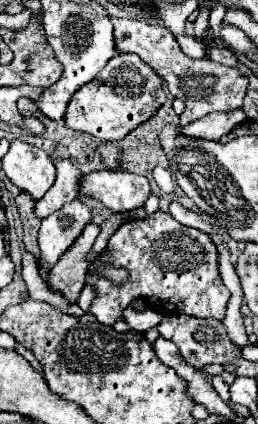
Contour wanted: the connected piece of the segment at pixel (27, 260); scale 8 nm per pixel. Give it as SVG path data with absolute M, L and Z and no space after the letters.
M24 253L22 255L22 279L24 279L26 289L28 289L28 293L30 293L32 299L50 303L56 309L60 309L62 313L72 315L72 317L82 317L84 315L84 311L80 311L78 305L76 305L76 309L68 309L68 305L64 305L64 299L60 295L48 291L44 279L38 273L38 263L36 263L36 257L32 253Z

